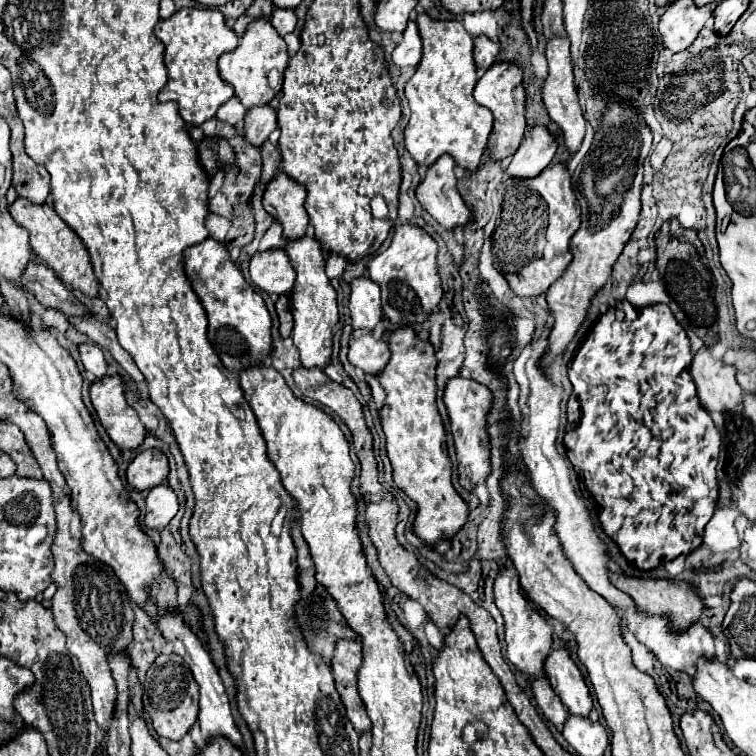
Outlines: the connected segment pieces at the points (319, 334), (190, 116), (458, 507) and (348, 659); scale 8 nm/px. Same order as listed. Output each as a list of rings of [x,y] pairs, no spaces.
[[[311,236],[299,238],[299,242],[291,242],[291,246],[283,246],[287,258],[291,260],[293,268],[297,270],[297,280],[291,292],[291,310],[295,318],[293,326],[293,342],[301,352],[303,366],[317,366],[325,368],[331,360],[331,346],[333,346],[333,326],[337,324],[337,294],[325,276],[325,252],[319,240]]]
[[[181,8],[171,18],[161,20],[155,26],[155,34],[165,44],[165,66],[169,72],[167,84],[159,92],[159,98],[175,100],[179,104],[179,116],[191,126],[201,126],[217,114],[223,102],[233,96],[231,86],[219,78],[217,58],[223,52],[233,50],[239,44],[239,36],[225,26],[219,10],[207,8]]]
[[[411,328],[395,330],[395,334],[389,336],[389,348],[383,340],[375,340],[373,334],[365,334],[351,338],[349,362],[367,374],[379,376],[381,386],[387,392],[381,408],[387,456],[393,466],[395,484],[417,502],[417,518],[413,524],[415,536],[431,546],[441,538],[451,540],[465,526],[469,506],[451,484],[451,462],[445,448],[445,430],[435,404],[437,360],[431,342],[419,340]]]
[[[339,640],[333,660],[331,660],[335,688],[347,710],[347,718],[355,726],[357,734],[367,734],[367,732],[371,732],[371,720],[369,720],[365,706],[361,702],[361,696],[357,692],[359,664],[363,664],[361,644],[349,642],[349,640]]]

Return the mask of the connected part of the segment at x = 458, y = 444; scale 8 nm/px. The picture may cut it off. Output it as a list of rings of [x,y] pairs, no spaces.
[[[451,378],[445,386],[445,396],[443,402],[449,412],[449,422],[451,422],[451,434],[455,440],[455,452],[459,460],[459,484],[467,490],[473,490],[475,484],[485,482],[489,476],[489,436],[485,430],[485,414],[489,412],[491,406],[491,392],[487,386],[475,382],[475,380],[465,380],[465,378]]]

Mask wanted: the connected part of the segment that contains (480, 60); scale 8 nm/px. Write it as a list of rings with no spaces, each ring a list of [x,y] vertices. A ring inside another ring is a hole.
[[[477,36],[475,38],[473,56],[475,56],[475,66],[479,70],[487,70],[497,60],[497,54],[499,54],[499,44],[497,42],[489,40],[487,36]]]

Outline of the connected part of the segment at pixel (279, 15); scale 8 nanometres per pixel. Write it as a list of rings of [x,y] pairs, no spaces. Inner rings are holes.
[[[277,8],[277,10],[273,12],[273,16],[271,16],[271,22],[273,22],[275,30],[277,30],[281,36],[285,36],[285,34],[289,34],[289,32],[295,30],[295,26],[297,26],[297,16],[295,16],[293,10],[279,10],[279,8]]]

